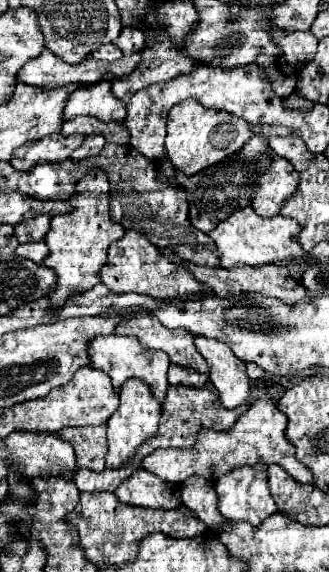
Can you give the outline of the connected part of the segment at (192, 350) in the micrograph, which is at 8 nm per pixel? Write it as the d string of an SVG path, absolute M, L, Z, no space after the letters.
M145 310L137 312L135 318L123 320L117 326L117 334L131 334L137 336L141 346L147 350L163 350L171 362L181 366L191 366L197 372L209 374L209 364L201 360L201 354L197 352L193 340L195 336L191 332L181 330L169 330L159 320L151 318Z

